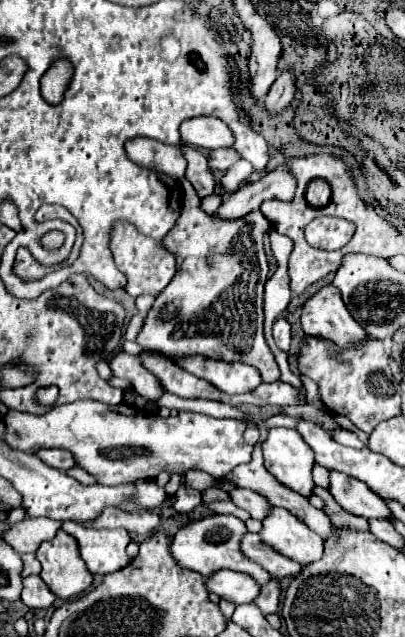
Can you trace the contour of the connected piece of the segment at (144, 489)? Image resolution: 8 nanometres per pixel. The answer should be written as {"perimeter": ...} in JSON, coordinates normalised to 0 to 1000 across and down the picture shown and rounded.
{"perimeter":[[[343,752],[333,765],[338,765],[338,777],[328,780],[328,790],[348,796],[385,797],[415,782],[407,766],[393,763],[383,752]]]}

